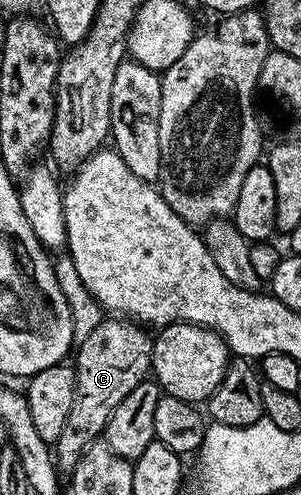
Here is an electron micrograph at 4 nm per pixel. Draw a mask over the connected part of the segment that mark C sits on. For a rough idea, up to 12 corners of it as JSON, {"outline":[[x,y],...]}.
{"outline":[[106,317],[77,344],[55,464],[73,472],[151,374],[151,332]]}

